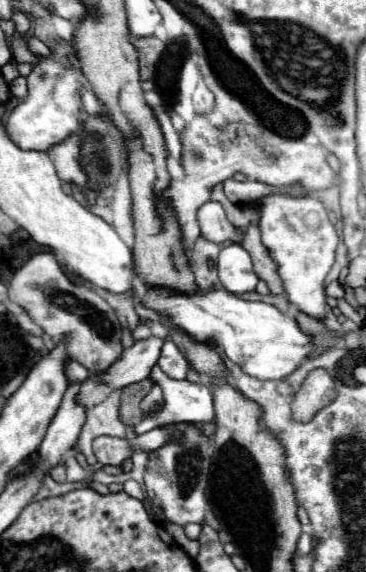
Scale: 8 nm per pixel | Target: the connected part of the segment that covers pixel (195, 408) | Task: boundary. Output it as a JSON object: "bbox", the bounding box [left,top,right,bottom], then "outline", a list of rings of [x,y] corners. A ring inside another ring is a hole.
{"bbox":[135,367,215,433],"outline":[[[153,367],[151,377],[163,389],[165,407],[155,417],[143,419],[139,425],[135,425],[137,433],[151,431],[153,427],[159,427],[161,423],[173,423],[173,421],[209,423],[209,419],[215,419],[213,395],[209,385],[193,383],[187,379],[185,381],[169,379],[159,367]]]}

